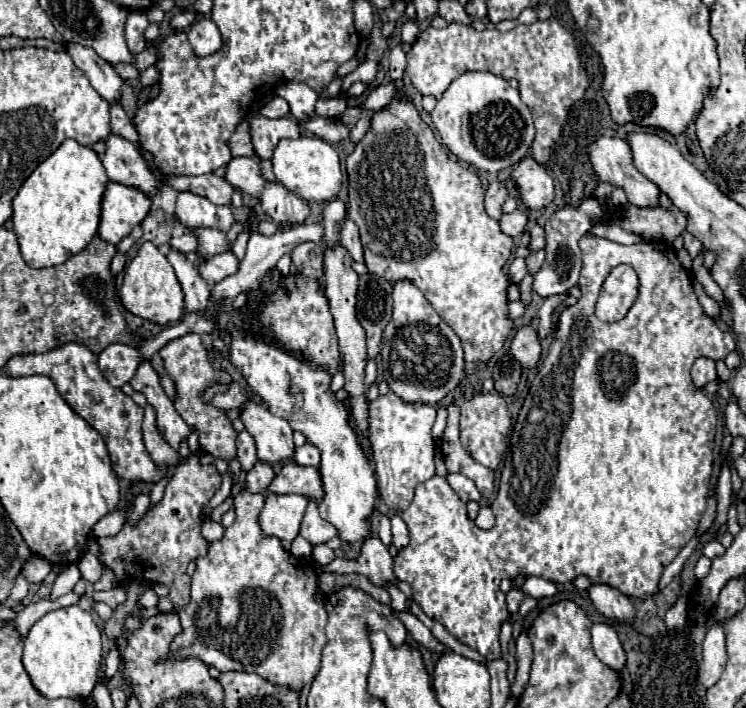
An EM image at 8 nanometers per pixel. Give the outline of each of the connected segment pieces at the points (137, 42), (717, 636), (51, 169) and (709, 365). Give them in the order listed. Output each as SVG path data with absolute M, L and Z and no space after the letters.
M130 12L128 20L126 20L126 44L130 48L130 52L144 52L148 46L148 40L144 38L144 30L148 28L148 18L144 12Z
M714 624L702 645L702 660L698 670L698 682L706 688L714 686L726 666L726 644L724 644L724 630L720 624Z
M64 140L60 148L30 174L12 202L14 234L22 258L30 268L64 264L72 254L90 244L98 232L106 184L108 176L98 154L88 146L80 146L76 140Z
M698 358L692 366L692 380L698 388L716 380L716 362L712 358Z

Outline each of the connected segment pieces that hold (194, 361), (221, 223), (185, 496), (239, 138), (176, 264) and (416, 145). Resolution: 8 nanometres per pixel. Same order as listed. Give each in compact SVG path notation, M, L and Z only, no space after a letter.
M188 334L188 336L180 336L176 340L170 340L162 350L160 356L164 360L164 368L166 372L174 378L176 390L178 390L178 398L174 400L176 410L180 412L180 416L188 422L190 428L196 428L200 432L200 448L212 456L224 458L226 462L236 456L236 430L232 428L230 418L226 416L224 410L212 408L210 404L202 402L202 392L212 386L214 382L222 382L222 384L230 384L232 378L222 372L222 370L214 370L212 362L208 358L208 350L202 344L200 334Z
M180 192L176 202L174 216L178 222L190 230L194 228L216 228L220 232L228 232L232 228L234 214L228 206L216 206L210 200L192 194L192 192Z
M190 454L176 466L174 476L168 480L162 500L150 506L138 524L124 524L116 536L98 538L100 562L112 570L118 584L126 584L130 578L138 578L150 584L166 584L168 597L176 610L184 608L190 600L190 576L186 568L190 560L206 556L208 540L202 538L200 528L204 524L202 510L220 488L222 476L214 464L200 464L198 456Z
M242 120L238 124L238 128L236 128L236 132L232 134L230 150L232 150L234 158L238 158L238 156L254 156L254 148L252 148L252 142L250 142L248 122L246 120Z
M170 246L166 258L172 264L172 268L174 268L174 272L182 284L182 290L186 296L186 310L188 312L204 312L204 314L214 316L214 306L210 302L210 286L198 274L194 264L188 260L188 256Z
M402 80L396 82L396 96L384 110L372 116L366 136L346 158L346 172L350 198L348 218L360 228L368 270L392 284L402 278L410 278L440 318L460 336L466 354L466 374L474 374L498 350L502 350L514 326L508 318L506 288L510 280L504 272L504 266L512 256L514 242L510 236L502 234L498 222L486 214L480 178L470 168L450 158L430 126L420 118L416 106L406 100Z

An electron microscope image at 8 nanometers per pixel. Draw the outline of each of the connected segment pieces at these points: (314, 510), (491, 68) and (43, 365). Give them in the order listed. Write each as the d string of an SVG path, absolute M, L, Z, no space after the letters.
M310 500L302 526L300 526L300 536L306 538L310 544L324 544L330 538L338 536L338 530L334 524L328 524L328 520L320 518L318 514L318 504L316 500Z
M556 18L538 20L534 24L518 24L508 32L500 32L496 28L476 32L472 26L456 22L442 30L430 26L420 32L406 56L406 72L422 96L432 94L440 98L454 78L472 70L492 72L506 80L516 78L520 82L520 98L532 110L536 126L536 138L530 150L534 160L542 166L550 160L550 148L558 140L572 104L578 102L590 86L576 40Z
M64 344L60 348L54 348L52 352L44 354L32 354L32 356L12 356L8 364L4 366L6 374L10 376L34 376L34 374L44 374L48 376L62 398L72 406L76 414L80 414L92 428L98 430L98 434L104 438L112 468L114 472L128 480L128 482L158 482L166 476L168 468L158 466L142 440L142 416L144 408L140 408L130 396L126 396L120 388L112 388L108 380L104 380L98 364L96 364L96 354L92 354L88 348L82 344Z

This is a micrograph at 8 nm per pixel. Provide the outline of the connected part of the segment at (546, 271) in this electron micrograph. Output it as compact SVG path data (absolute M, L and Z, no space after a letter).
M586 198L580 208L562 208L562 210L556 210L548 218L548 222L544 224L546 260L544 260L542 268L538 270L538 274L534 276L534 292L536 294L540 294L542 298L548 298L554 294L566 294L568 288L578 284L578 276L580 276L580 268L582 268L582 252L578 248L578 240L582 234L586 234L590 230L594 216L608 216L610 210L612 210L610 202Z

